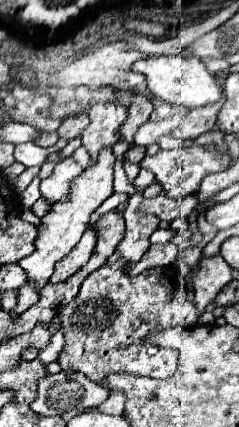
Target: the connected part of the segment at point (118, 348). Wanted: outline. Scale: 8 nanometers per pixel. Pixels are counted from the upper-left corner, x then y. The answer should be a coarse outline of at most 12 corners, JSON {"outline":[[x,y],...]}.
{"outline":[[127,260],[85,278],[59,312],[61,370],[173,374],[145,336],[195,326],[175,266]]}

